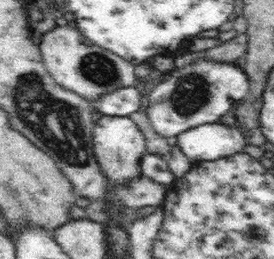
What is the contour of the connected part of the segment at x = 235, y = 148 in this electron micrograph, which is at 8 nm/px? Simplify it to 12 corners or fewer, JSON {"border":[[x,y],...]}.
{"border":[[206,123],[180,133],[188,159],[212,163],[242,153],[240,125]]}

